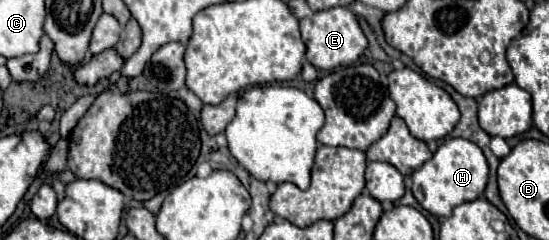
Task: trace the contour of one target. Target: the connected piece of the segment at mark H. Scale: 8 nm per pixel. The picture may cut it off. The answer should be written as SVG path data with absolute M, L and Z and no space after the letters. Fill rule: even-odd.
M461 137L447 139L443 145L439 145L439 149L427 163L423 163L419 169L413 171L411 191L425 211L429 211L435 217L449 217L459 203L473 201L483 195L487 185L487 175L489 167L485 155L475 143Z

